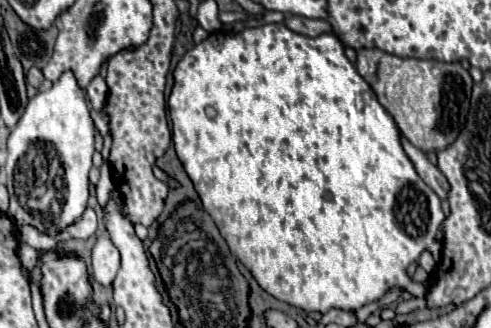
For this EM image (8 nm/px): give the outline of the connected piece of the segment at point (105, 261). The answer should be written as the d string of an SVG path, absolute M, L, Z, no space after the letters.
M104 235L96 239L92 249L92 269L94 279L106 287L114 281L116 271L120 269L120 251L116 251L114 243Z

